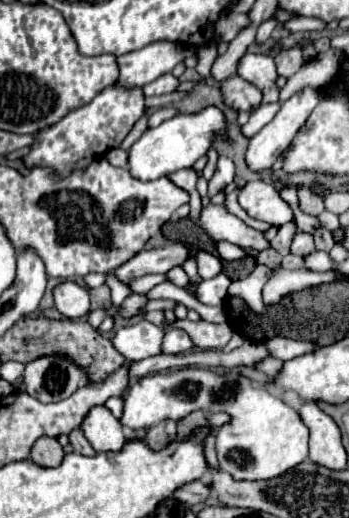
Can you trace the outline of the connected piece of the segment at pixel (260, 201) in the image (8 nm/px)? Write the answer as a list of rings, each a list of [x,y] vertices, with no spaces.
[[[249,181],[239,195],[239,205],[253,219],[265,221],[275,227],[293,221],[291,205],[281,199],[281,195],[271,183],[265,181]]]

